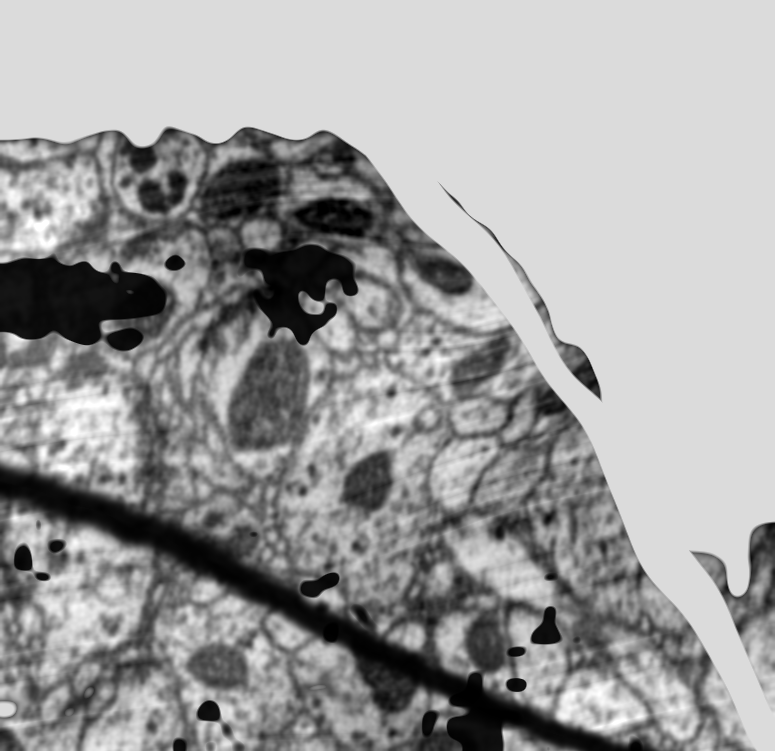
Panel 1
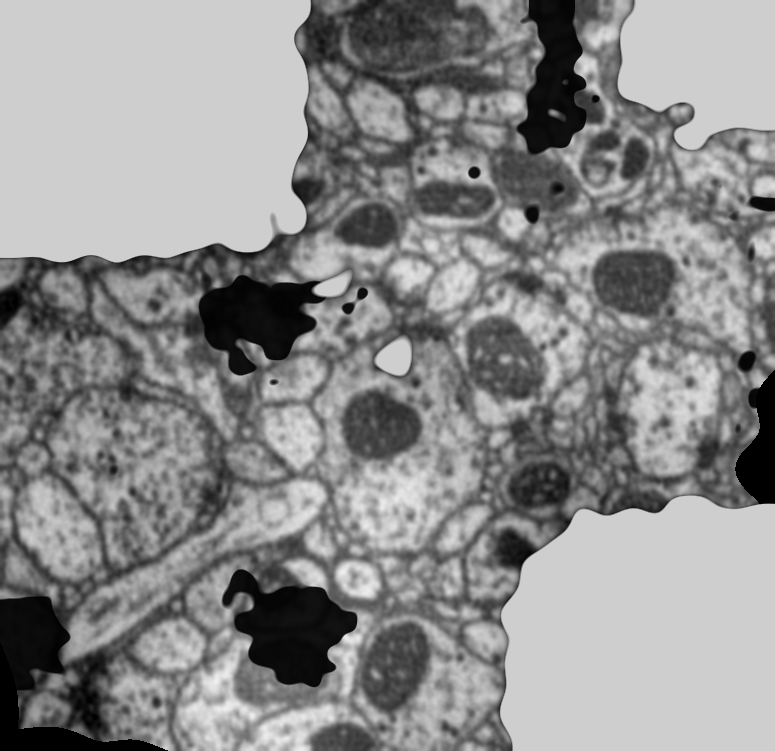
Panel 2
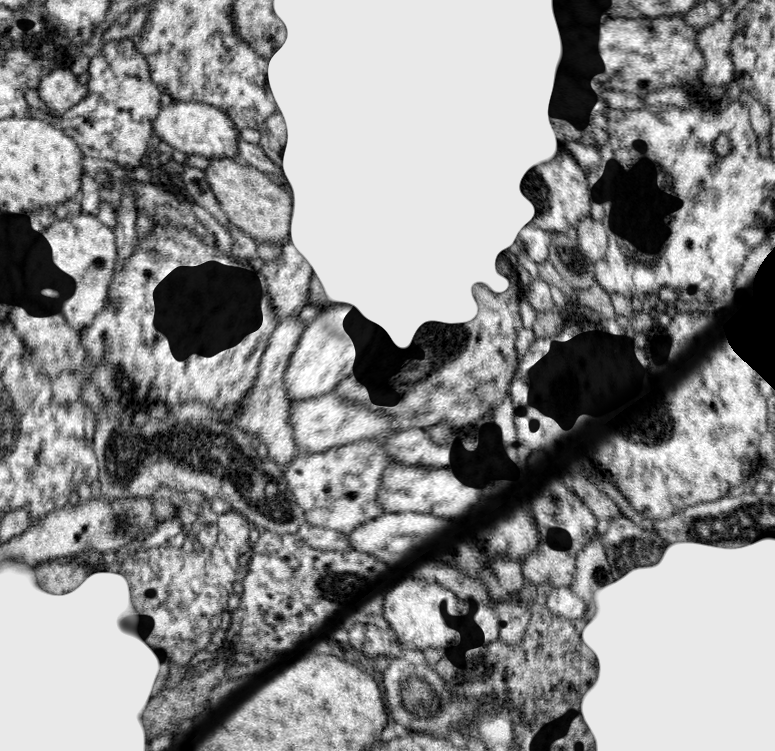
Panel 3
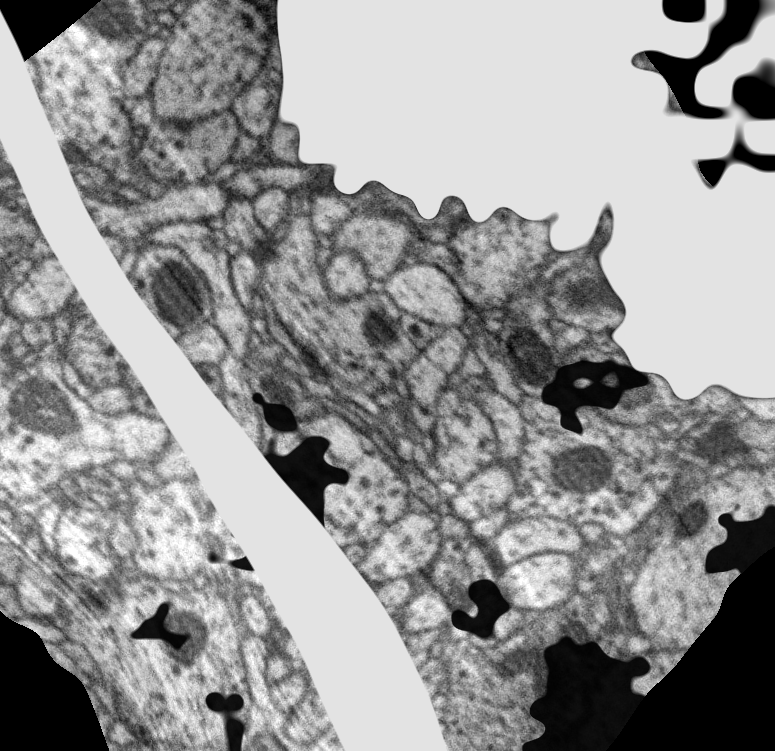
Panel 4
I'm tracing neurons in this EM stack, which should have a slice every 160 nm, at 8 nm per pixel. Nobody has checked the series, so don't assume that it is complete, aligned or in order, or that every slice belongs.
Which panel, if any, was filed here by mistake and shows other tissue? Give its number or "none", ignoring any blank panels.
none

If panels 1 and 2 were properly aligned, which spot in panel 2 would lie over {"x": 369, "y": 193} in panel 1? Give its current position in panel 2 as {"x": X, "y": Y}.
{"x": 399, "y": 173}

